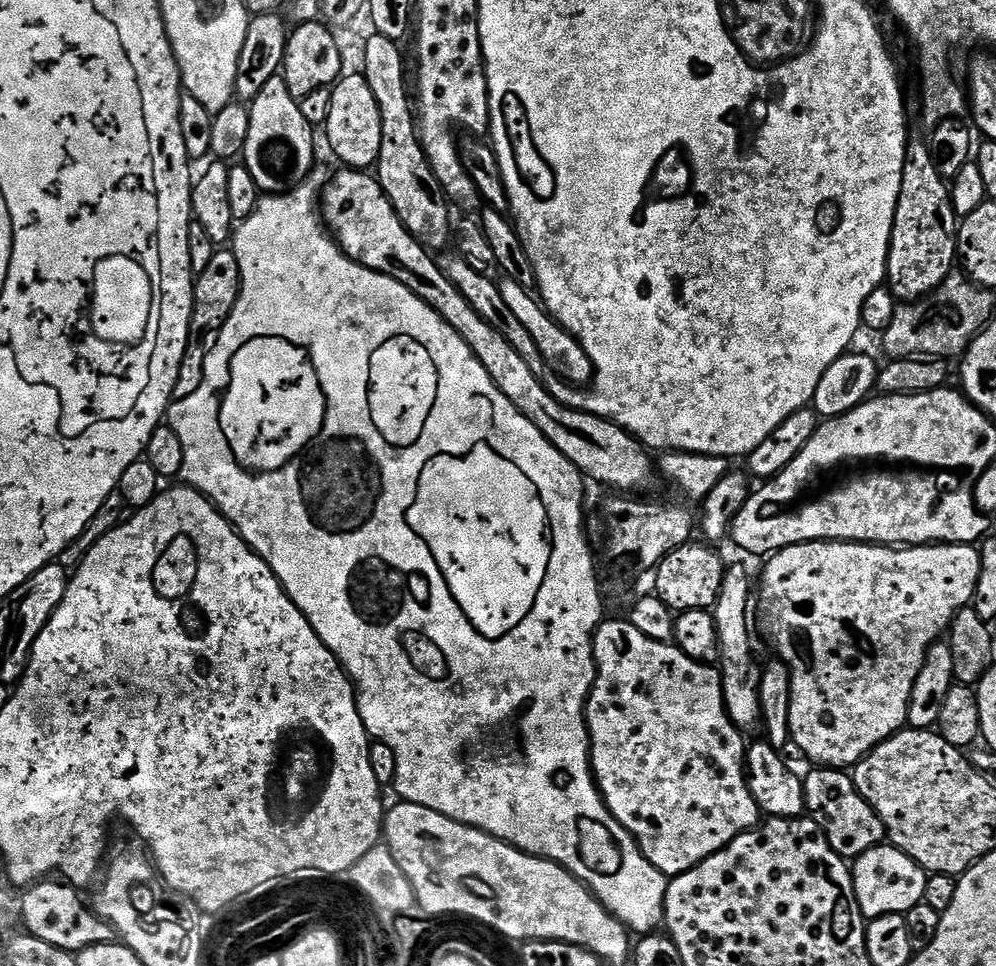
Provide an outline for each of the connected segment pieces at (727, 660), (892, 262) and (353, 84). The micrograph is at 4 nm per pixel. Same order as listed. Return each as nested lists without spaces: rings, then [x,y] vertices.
[[[736,564],[725,571],[722,578],[722,590],[718,602],[711,609],[718,630],[720,659],[718,671],[722,682],[722,694],[728,716],[736,727],[747,730],[761,723],[760,718],[760,669],[761,661],[756,661],[752,653],[752,632],[748,629],[748,603],[754,600],[754,584],[748,581],[748,572],[742,565]]]
[[[911,133],[888,251],[886,284],[895,299],[902,302],[923,299],[951,275],[958,256],[957,231],[958,217],[953,210],[949,185],[934,166],[927,139]]]
[[[362,74],[356,76],[341,75],[332,85],[330,114],[323,124],[323,131],[328,131],[328,144],[332,152],[341,161],[341,165],[357,170],[368,170],[380,158],[382,146],[382,118],[378,114],[378,102],[374,102],[374,93]]]

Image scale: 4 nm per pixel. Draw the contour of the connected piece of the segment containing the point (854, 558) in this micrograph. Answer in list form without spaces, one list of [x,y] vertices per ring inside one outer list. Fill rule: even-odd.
[[[815,540],[809,544],[795,544],[774,552],[767,557],[764,577],[758,580],[758,604],[760,600],[760,620],[770,643],[776,647],[775,655],[783,660],[790,670],[790,730],[791,743],[804,751],[813,765],[822,768],[848,770],[863,756],[869,756],[879,744],[886,742],[895,732],[901,731],[908,722],[910,694],[914,682],[928,657],[928,651],[949,631],[952,620],[963,608],[972,603],[972,595],[978,586],[980,573],[979,547],[970,544],[918,544],[915,546],[885,546],[882,544],[845,544],[842,540]]]

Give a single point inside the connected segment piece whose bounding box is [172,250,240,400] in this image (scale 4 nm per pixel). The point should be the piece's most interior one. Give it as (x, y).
(216, 289)

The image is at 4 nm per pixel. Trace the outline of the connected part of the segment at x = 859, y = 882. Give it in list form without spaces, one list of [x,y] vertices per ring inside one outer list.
[[[891,843],[879,844],[863,852],[851,861],[854,894],[865,921],[877,920],[890,914],[909,912],[922,903],[929,873],[910,859],[902,850],[893,848]]]

